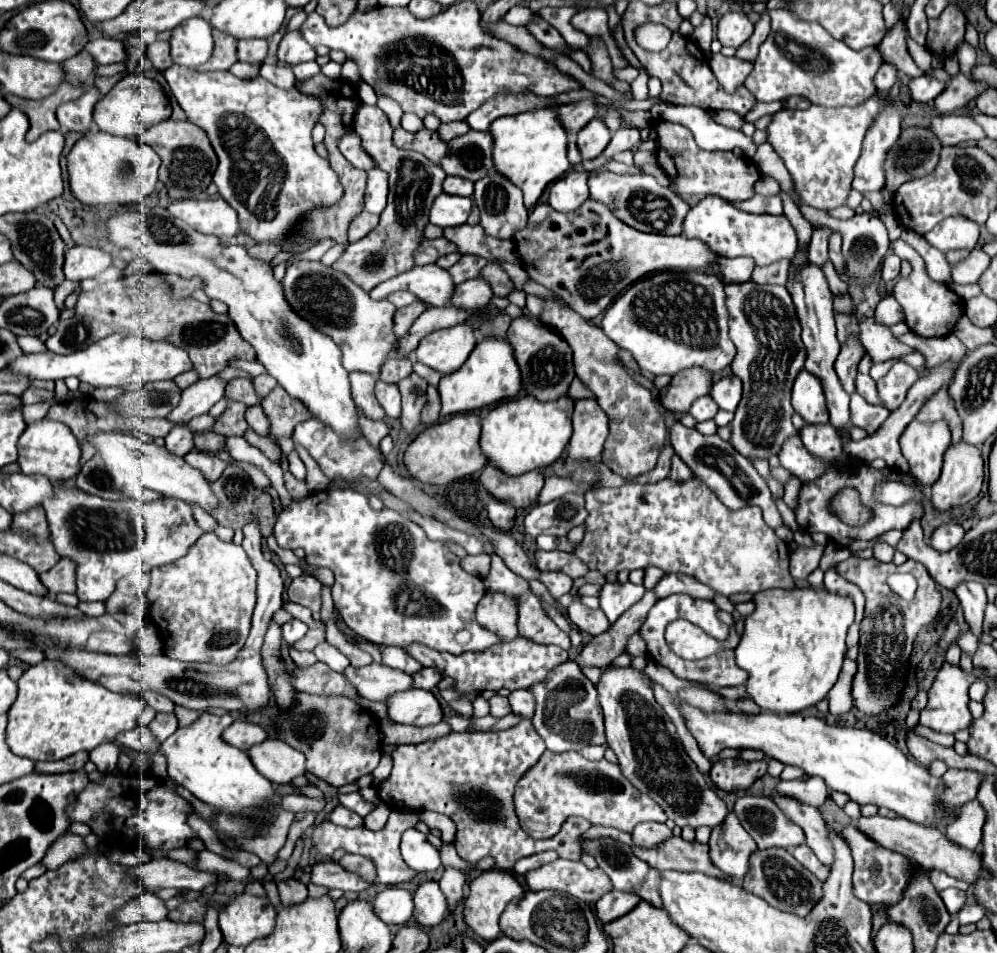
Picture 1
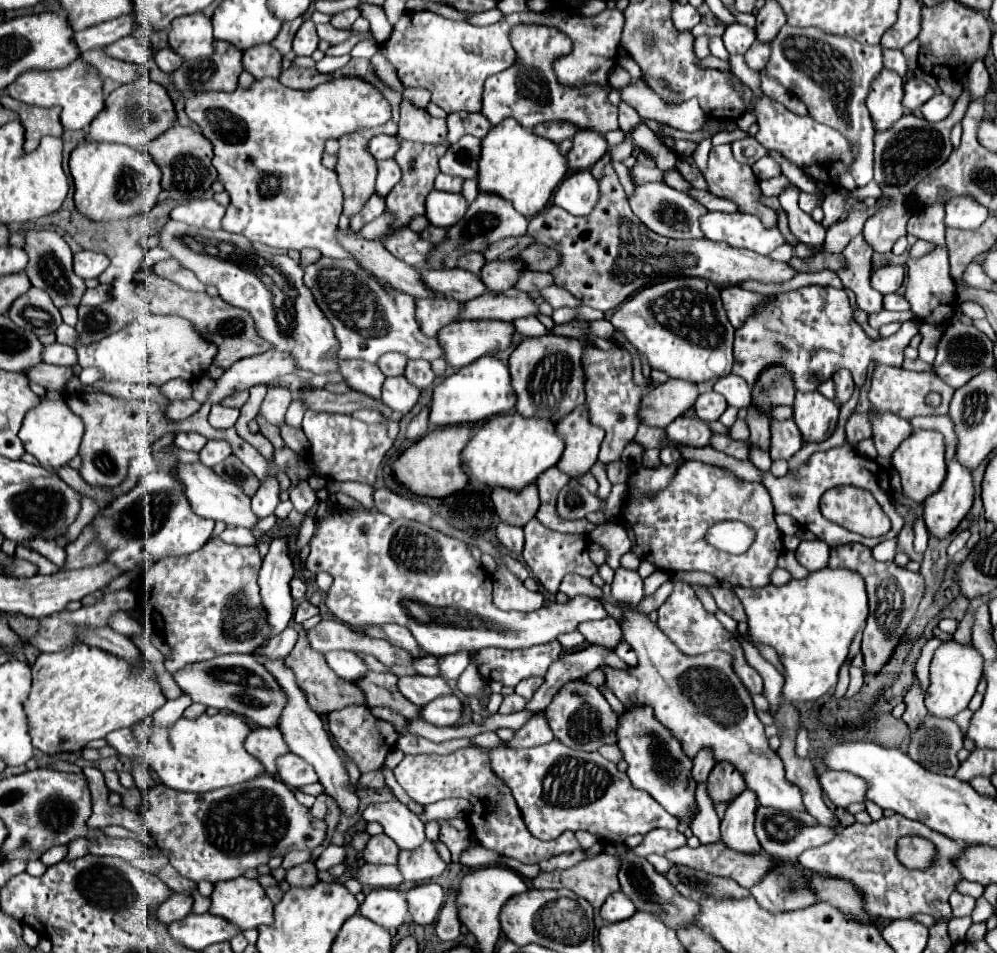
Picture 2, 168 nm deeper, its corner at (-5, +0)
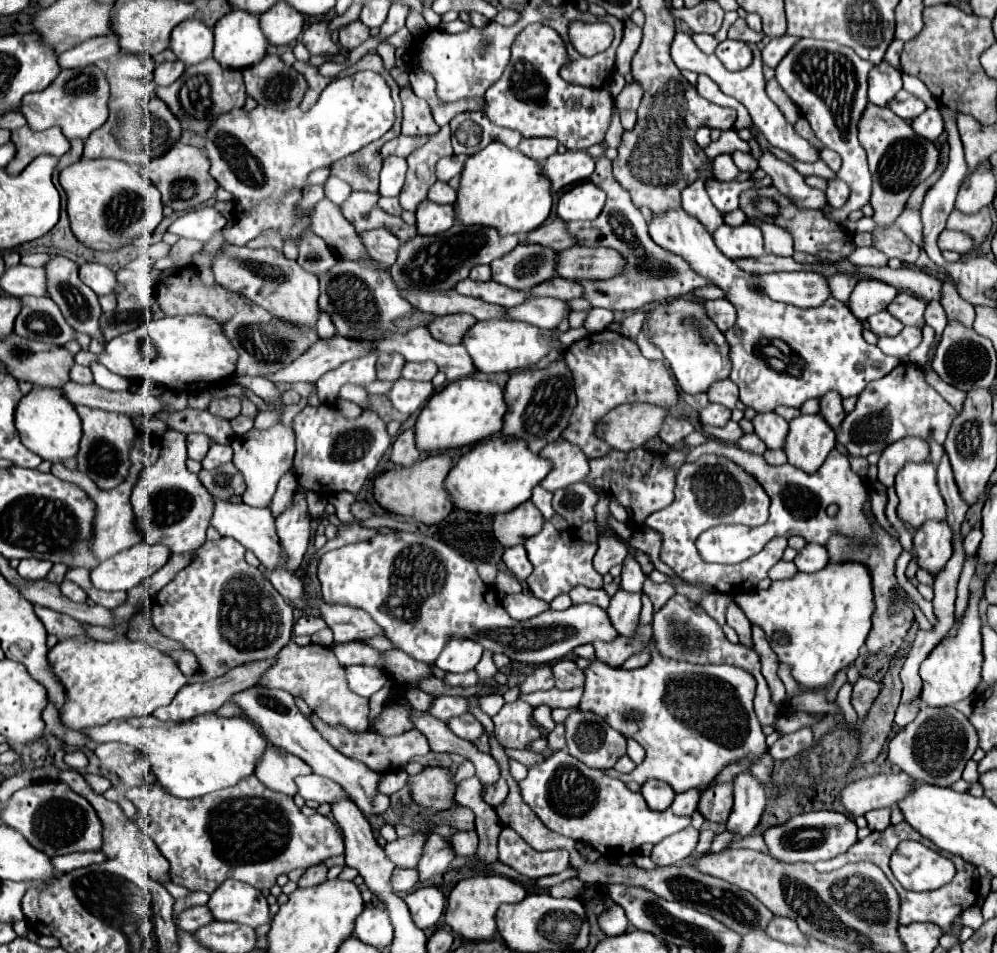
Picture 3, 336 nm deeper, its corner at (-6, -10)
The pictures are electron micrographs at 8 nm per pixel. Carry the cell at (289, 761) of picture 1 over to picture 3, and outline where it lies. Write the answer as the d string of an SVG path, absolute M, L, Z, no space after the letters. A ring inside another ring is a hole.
M318 774L298 776L296 784L298 784L298 794L304 800L316 800L318 804L334 804L338 796L346 796L346 792L342 792L342 788L338 788L334 780L326 780L324 776Z

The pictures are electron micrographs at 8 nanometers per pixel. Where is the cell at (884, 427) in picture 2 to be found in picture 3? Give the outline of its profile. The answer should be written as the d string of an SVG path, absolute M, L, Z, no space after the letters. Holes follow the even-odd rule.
M902 438L890 444L878 462L878 482L884 486L894 486L896 474L904 468L906 462L930 460L930 450L922 438Z

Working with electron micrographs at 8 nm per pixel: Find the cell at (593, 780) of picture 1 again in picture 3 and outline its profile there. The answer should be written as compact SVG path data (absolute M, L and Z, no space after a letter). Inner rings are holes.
M560 750L528 770L528 778L520 782L524 802L538 814L542 824L562 836L586 842L602 856L634 854L644 842L658 844L660 840L690 826L690 818L678 818L670 810L648 810L640 792L632 792L618 778L594 770L568 752Z

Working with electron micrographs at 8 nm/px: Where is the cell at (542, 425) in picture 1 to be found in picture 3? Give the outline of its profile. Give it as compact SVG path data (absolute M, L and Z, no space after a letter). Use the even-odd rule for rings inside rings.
M496 434L478 442L470 452L460 456L456 466L446 476L446 492L458 510L496 516L502 512L512 512L518 504L530 500L532 488L538 486L548 472L550 462L530 452L522 438L506 438Z

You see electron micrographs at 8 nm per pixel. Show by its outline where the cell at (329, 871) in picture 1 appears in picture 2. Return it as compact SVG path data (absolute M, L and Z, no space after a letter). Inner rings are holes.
M363 864L357 870L355 878L371 888L397 888L403 882L397 866L383 866L383 864Z

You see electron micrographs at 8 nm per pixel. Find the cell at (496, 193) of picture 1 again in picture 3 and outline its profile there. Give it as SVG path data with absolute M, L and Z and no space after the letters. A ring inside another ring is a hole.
M454 224L446 232L424 236L418 234L414 240L402 242L398 250L398 264L390 266L390 276L396 282L398 292L402 288L422 288L422 292L434 290L450 290L460 280L468 278L470 270L478 264L490 264L496 258L502 258L518 244L518 236L500 238L494 228L480 228L480 226L462 226Z

